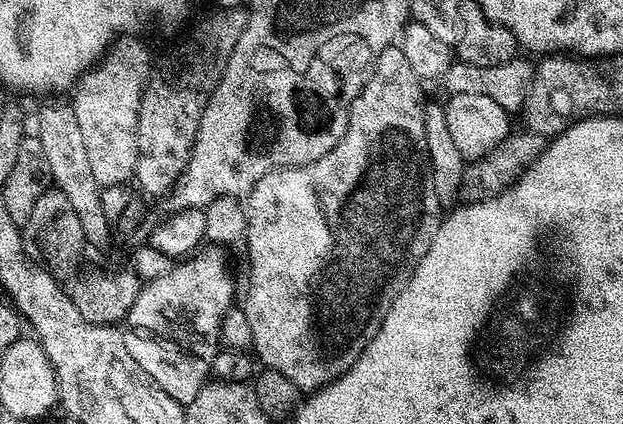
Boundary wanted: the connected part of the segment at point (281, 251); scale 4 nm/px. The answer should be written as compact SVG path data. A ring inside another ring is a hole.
M401 44L388 46L380 51L350 115L360 115L360 121L398 125L384 125L382 131L374 131L366 143L366 153L328 151L307 165L273 169L245 198L244 246L250 256L250 290L244 315L252 327L252 349L265 368L288 375L303 394L313 394L339 381L360 359L438 234L440 217L418 213L418 151L420 155L426 113L422 88L423 82L412 71Z

